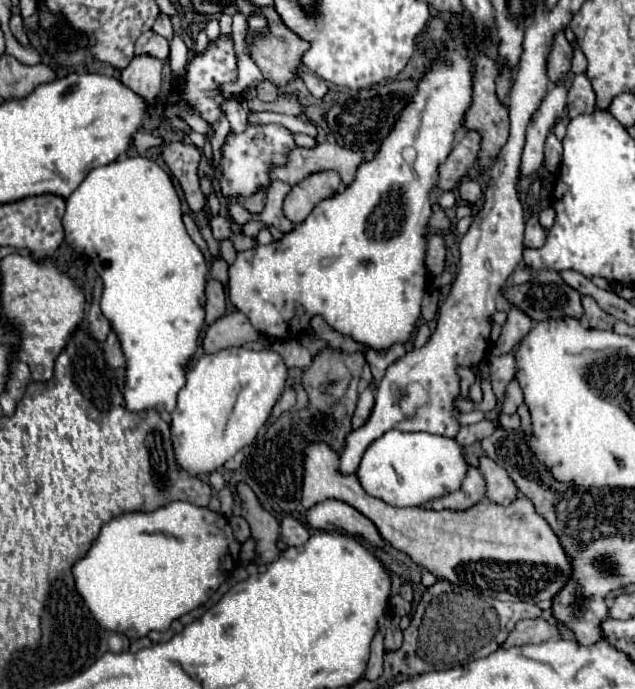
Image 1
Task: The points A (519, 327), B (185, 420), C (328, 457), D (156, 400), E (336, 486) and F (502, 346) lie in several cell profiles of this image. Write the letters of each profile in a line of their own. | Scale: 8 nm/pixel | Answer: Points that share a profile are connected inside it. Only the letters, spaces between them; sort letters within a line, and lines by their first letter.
A F
B
C E
D

